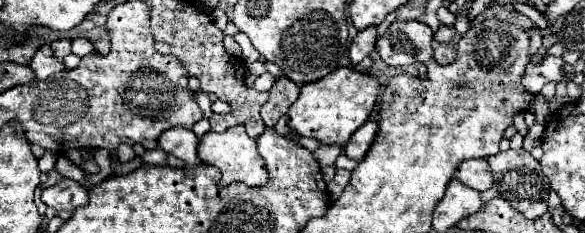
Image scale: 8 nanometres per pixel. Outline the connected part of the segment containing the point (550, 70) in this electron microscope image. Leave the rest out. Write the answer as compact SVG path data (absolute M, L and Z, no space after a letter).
M546 55L544 61L540 63L530 63L526 67L526 73L524 73L524 87L532 93L538 93L542 91L542 87L550 81L558 83L566 77L566 71L564 71L564 61L562 57L556 57L556 55Z

